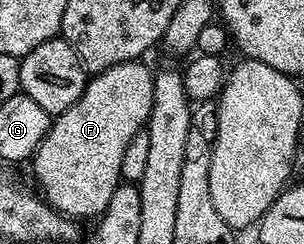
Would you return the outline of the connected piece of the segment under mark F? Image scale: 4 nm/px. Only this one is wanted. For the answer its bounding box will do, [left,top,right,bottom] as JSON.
[30,61,154,220]

